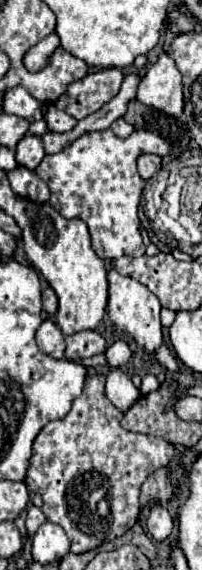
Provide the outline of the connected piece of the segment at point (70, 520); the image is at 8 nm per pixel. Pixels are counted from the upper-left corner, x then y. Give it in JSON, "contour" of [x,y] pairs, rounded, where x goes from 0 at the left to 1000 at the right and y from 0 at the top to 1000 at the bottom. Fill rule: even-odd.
{"contour":[[[436,656],[406,695],[366,702],[356,719],[307,737],[267,737],[198,754],[168,779],[158,814],[139,821],[129,849],[149,860],[188,863],[218,874],[208,898],[248,916],[277,916],[317,926],[347,944],[356,968],[436,968],[495,954],[604,940],[683,912],[683,870],[713,842],[782,821],[851,814],[881,800],[881,789],[802,768],[663,761],[594,747],[604,723],[525,698],[515,691],[525,663],[505,656]]]}

